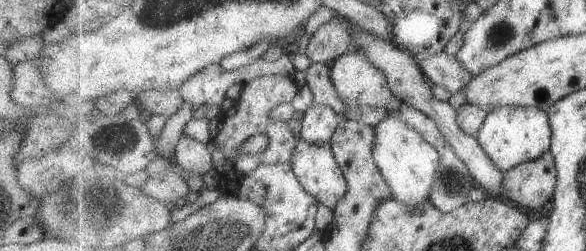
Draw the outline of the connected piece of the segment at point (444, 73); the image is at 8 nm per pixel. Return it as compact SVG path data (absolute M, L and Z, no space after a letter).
M447 52L418 61L424 75L431 82L446 88L451 94L461 91L474 78L455 55Z

